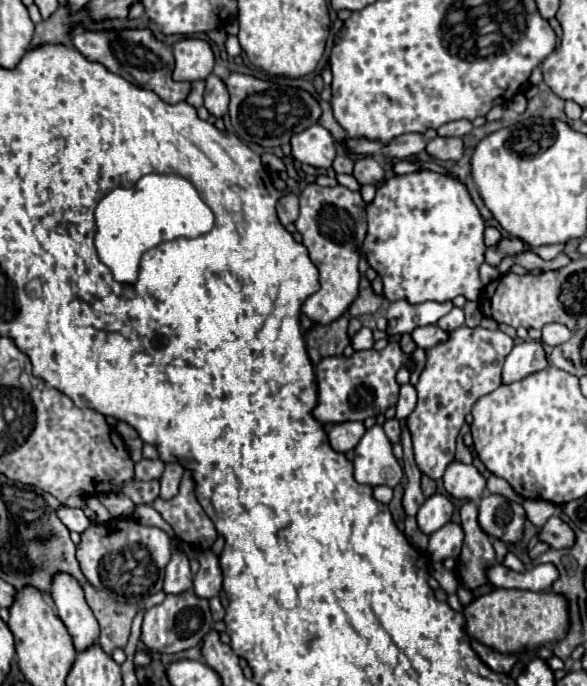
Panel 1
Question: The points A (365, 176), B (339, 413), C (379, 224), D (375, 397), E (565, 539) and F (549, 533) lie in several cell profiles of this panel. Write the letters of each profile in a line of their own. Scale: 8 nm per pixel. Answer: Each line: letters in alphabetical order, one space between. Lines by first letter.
A
B D
C
E F

